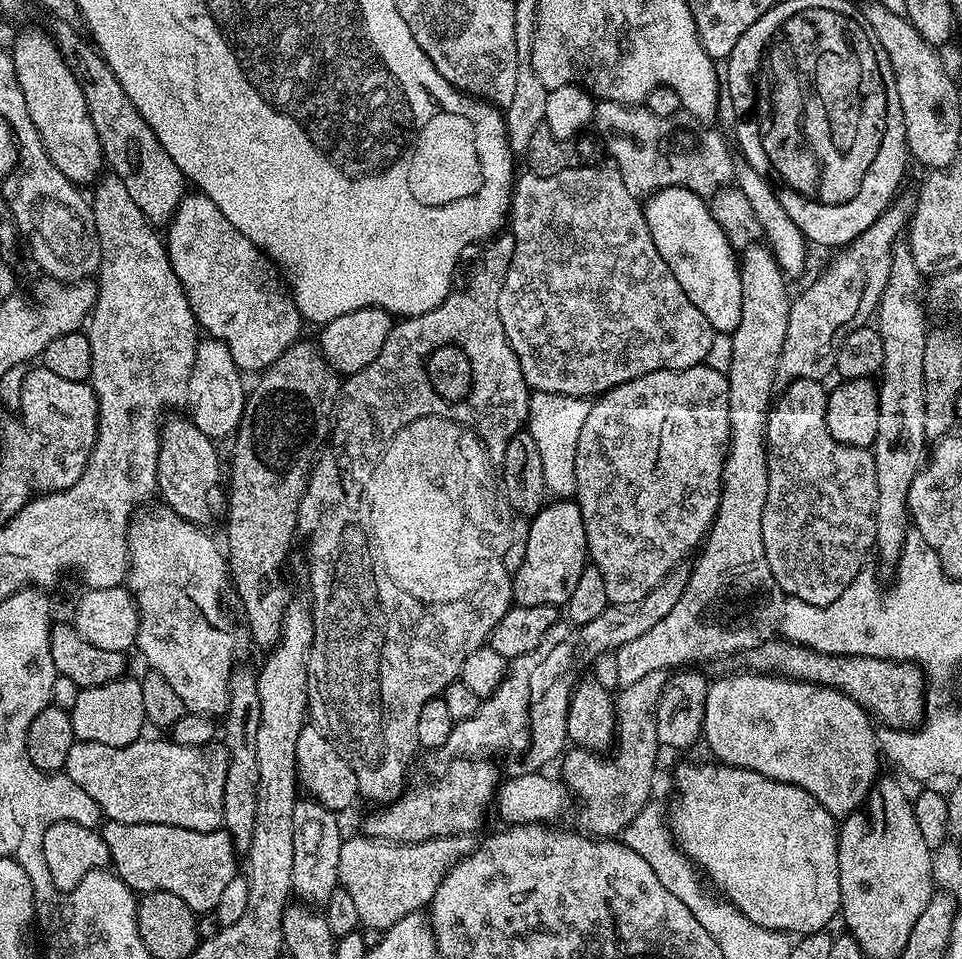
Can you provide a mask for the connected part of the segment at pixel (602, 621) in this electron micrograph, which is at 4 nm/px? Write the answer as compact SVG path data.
M687 567L673 568L657 588L642 598L642 602L629 608L610 606L598 614L598 618L579 626L568 622L556 623L533 652L514 661L498 690L494 690L492 696L481 699L480 709L474 718L453 723L450 738L442 749L443 755L448 755L448 758L492 758L495 752L504 752L508 747L524 748L518 766L520 772L547 769L547 764L556 755L557 759L569 743L566 718L572 689L599 656L615 652L626 646L626 642L634 642L634 638L662 622L662 618L674 610L678 598L682 598L688 573Z

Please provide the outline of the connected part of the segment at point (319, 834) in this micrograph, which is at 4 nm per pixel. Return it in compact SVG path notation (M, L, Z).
M316 798L297 799L294 806L294 874L293 893L309 906L323 906L340 884L338 858L340 857L340 819Z

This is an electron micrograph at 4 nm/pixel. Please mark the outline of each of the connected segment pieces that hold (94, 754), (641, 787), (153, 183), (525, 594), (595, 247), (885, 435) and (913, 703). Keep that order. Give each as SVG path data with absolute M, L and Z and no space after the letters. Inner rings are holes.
M141 738L135 740L133 744L127 744L119 748L118 746L102 746L102 742L86 742L85 740L77 740L70 746L70 754L66 754L66 762L63 771L74 782L78 782L78 786L82 786L82 790L86 790L86 794L90 794L90 798L94 798L94 802L98 802L101 813L108 820L117 820L123 824L169 824L170 826L178 826L186 830L198 830L199 832L215 832L221 827L222 817L220 814L220 795L224 789L224 772L228 768L228 749L219 743L203 744L202 746L178 746L173 744L171 739L164 740L147 740Z
M668 672L646 674L639 682L630 682L619 689L614 700L616 739L610 754L575 746L563 753L563 779L573 793L584 792L579 827L593 838L619 837L654 795L652 779L656 776L656 755L662 751L656 715L668 678Z
M56 22L52 26L50 35L56 41L66 66L70 66L74 78L78 78L78 86L82 86L82 94L90 110L90 122L94 122L105 161L115 176L126 182L126 191L130 198L134 198L138 210L146 214L148 221L154 226L167 225L180 199L186 195L184 175L178 170L174 158L162 150L162 142L158 142L154 130L150 130L142 114L138 114L134 102L130 102L126 90L122 90L122 82L118 82L114 70L110 70L103 56L83 35L80 37L75 32L77 29L73 25Z
M560 498L555 502L545 503L544 509L537 516L531 517L530 521L526 558L518 572L512 576L513 601L522 606L567 605L570 594L574 594L574 585L578 583L578 578L582 578L582 570L590 560L580 508L571 499Z
M605 162L601 168L577 166L553 176L539 176L531 170L524 170L521 176L519 173L515 177L512 190L510 231L514 238L514 258L506 270L502 294L498 294L498 314L502 318L502 330L506 330L506 338L518 358L529 389L563 396L595 398L600 393L608 392L614 386L630 382L642 374L658 370L682 370L702 364L706 354L710 354L710 342L714 342L717 333L712 331L710 322L706 322L706 317L699 312L698 306L694 306L694 302L686 298L682 286L678 286L678 278L670 274L670 266L662 262L654 246L654 238L650 238L650 226L646 226L641 201L634 194L630 194L630 190L626 190L626 182L622 182L622 174L615 164Z
M897 243L892 250L892 265L879 309L874 317L880 329L884 366L878 373L878 430L870 449L878 478L876 503L876 547L880 560L895 566L910 531L908 491L926 463L930 441L926 434L926 378L922 378L922 353L926 351L929 325L924 324L924 308L916 295L920 292L922 273L912 260L907 243Z
M773 638L762 642L758 647L751 649L747 656L747 667L753 672L779 674L788 677L789 680L805 680L808 684L821 684L827 688L837 688L839 692L861 704L877 721L880 719L881 725L889 728L911 729L925 719L924 684L926 685L926 677L923 668L918 664L870 658L869 656L831 656L825 652L807 648L805 644L793 644L791 640L783 638Z

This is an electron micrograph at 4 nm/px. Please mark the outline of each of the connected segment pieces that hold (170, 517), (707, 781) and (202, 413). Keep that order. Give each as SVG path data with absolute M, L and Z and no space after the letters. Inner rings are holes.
M160 506L156 512L156 520L133 519L128 525L128 574L126 577L126 587L132 594L132 599L136 601L136 608L140 612L140 625L136 635L135 647L140 648L144 655L144 660L148 663L147 667L153 672L162 674L166 682L170 682L174 694L182 698L185 709L190 712L199 712L201 716L210 716L220 718L227 713L228 703L230 702L230 690L228 689L228 679L231 678L236 660L236 628L232 625L230 617L224 613L224 608L220 605L220 591L230 584L230 573L228 570L228 561L225 553L204 533L205 529L199 524L191 524L186 518L174 514L167 506Z
M711 762L712 764L680 764L676 768L676 801L670 804L668 827L672 830L672 838L676 841L676 847L692 861L693 865L704 867L703 875L716 883L715 891L722 894L723 899L736 907L750 922L754 922L763 928L769 928L771 932L785 934L807 934L809 932L823 932L829 926L832 919L837 919L840 912L840 887L838 886L838 820L831 816L806 790L802 790L793 784L778 782L774 778L766 778L754 770L735 768L729 764Z
M211 338L201 339L197 343L186 408L192 411L189 413L194 426L198 426L198 430L213 442L220 442L223 436L231 437L240 427L246 399L246 384L244 388L240 379L240 367L236 365L234 358L230 358L230 350L224 343Z

